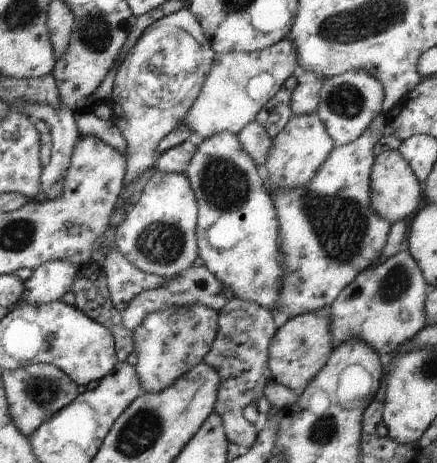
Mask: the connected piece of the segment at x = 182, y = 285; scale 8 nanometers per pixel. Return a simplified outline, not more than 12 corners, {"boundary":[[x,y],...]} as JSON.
{"boundary":[[191,266],[161,287],[133,297],[120,311],[135,331],[147,313],[172,305],[227,305],[222,283]]}

